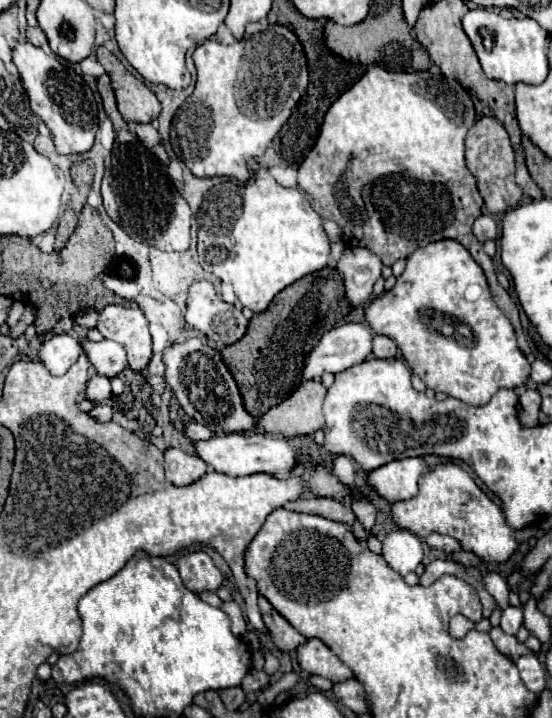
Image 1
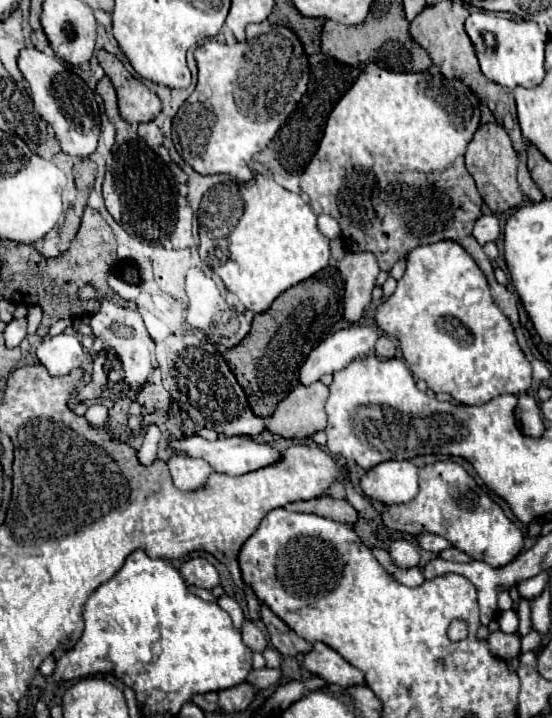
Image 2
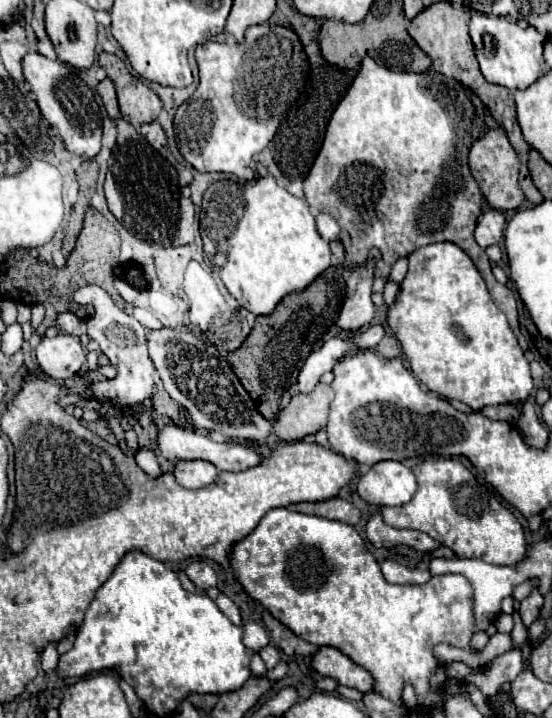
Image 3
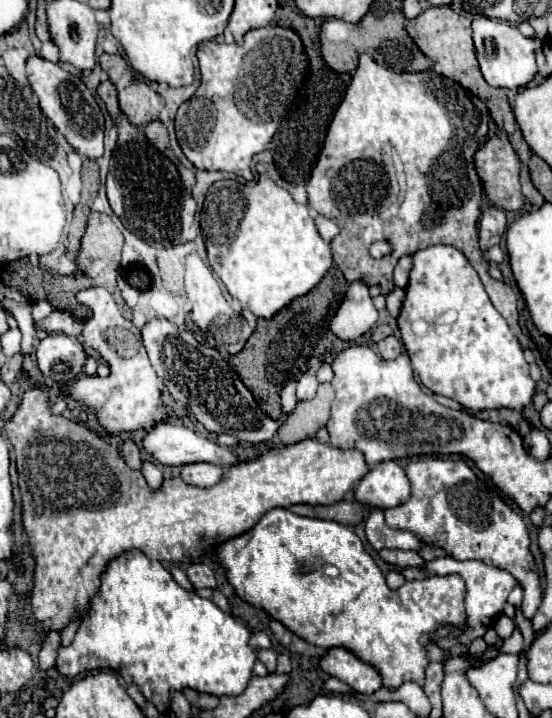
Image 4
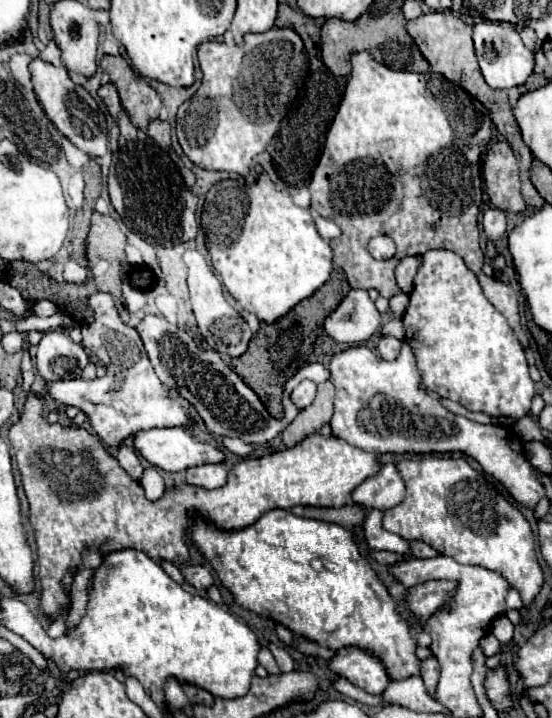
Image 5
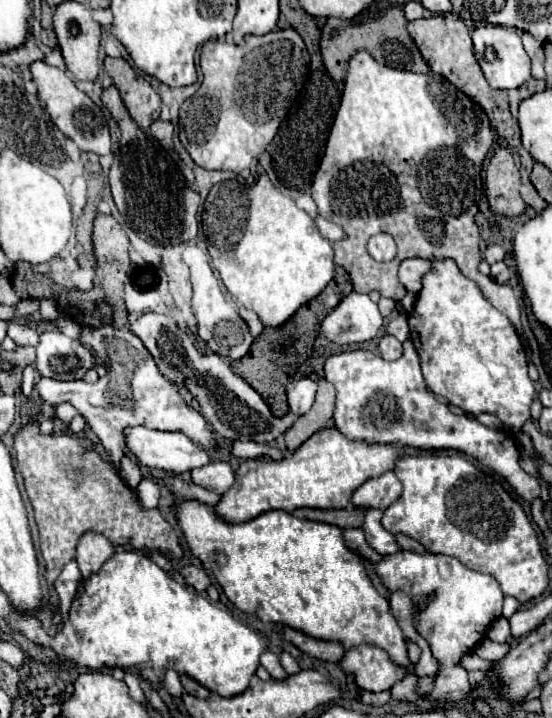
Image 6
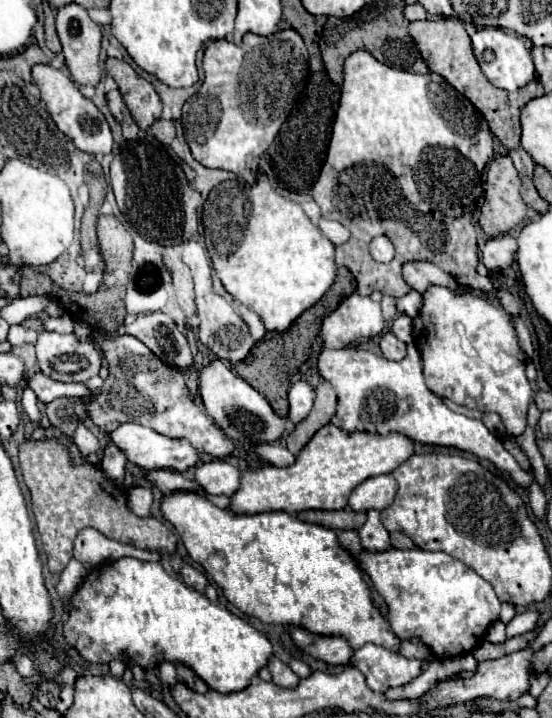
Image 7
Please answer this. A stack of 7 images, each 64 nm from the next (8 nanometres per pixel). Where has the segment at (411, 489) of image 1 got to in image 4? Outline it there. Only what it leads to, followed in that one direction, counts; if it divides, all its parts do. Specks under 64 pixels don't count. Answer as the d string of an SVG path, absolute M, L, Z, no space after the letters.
M380 462L358 482L354 496L358 502L380 510L394 508L410 498L410 480L400 464Z

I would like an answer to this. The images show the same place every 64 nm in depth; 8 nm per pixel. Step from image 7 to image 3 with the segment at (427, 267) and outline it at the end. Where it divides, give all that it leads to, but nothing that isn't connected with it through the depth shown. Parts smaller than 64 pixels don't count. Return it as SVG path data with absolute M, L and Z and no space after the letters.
M400 258L394 266L392 266L392 272L390 272L390 280L394 280L396 284L400 284L406 276L406 270L408 270L408 258Z

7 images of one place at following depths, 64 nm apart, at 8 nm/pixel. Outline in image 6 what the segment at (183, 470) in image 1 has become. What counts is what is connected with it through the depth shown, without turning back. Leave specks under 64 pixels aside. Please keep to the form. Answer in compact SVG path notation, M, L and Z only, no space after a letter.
M216 460L202 468L194 468L190 472L190 480L192 480L192 484L198 484L206 490L222 494L234 484L234 470L230 468L230 464Z

